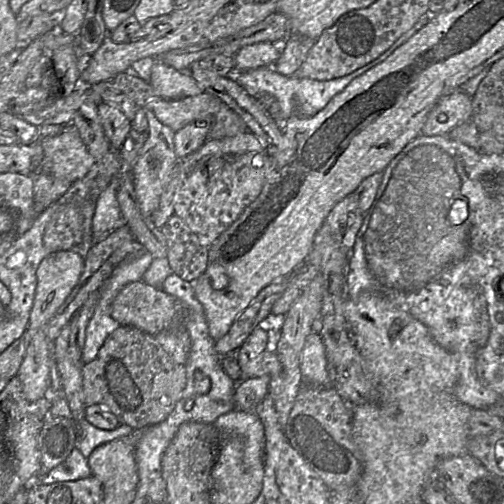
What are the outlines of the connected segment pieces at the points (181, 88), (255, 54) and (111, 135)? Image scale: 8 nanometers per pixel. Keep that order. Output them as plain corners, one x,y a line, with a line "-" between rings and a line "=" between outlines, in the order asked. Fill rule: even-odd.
160,61
153,65
148,81
155,94
163,99
179,99
204,93
189,73
=
260,42
240,49
234,56
234,69
240,71
272,67
280,57
279,49
271,42
=
109,102
99,103
97,110
107,138
112,147
119,150
132,129
131,120

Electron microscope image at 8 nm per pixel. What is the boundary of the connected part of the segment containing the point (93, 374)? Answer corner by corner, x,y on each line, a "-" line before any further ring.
129,325
115,329
96,358
82,365
81,372
86,404
107,406
133,429
163,421
174,409
187,382
186,363
174,361
155,336

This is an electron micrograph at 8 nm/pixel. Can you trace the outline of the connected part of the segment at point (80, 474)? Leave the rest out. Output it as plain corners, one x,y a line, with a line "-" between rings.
74,449
67,459
44,475
38,476
42,483
56,483
79,480
93,475
89,466
88,456

